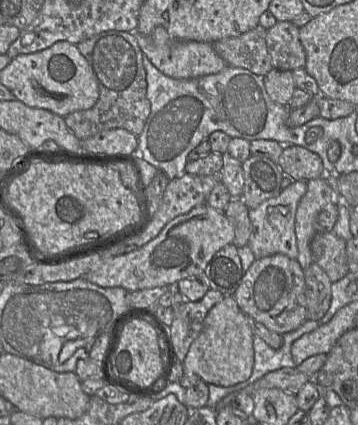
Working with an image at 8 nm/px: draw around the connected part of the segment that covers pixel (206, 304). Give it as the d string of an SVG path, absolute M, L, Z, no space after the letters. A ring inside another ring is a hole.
M177 283L166 286L170 286L169 292L173 294L171 305L173 321L169 327L170 338L175 356L183 363L191 343L202 330L207 313L215 304L222 301L225 295L210 288L202 299L192 302L179 293Z

